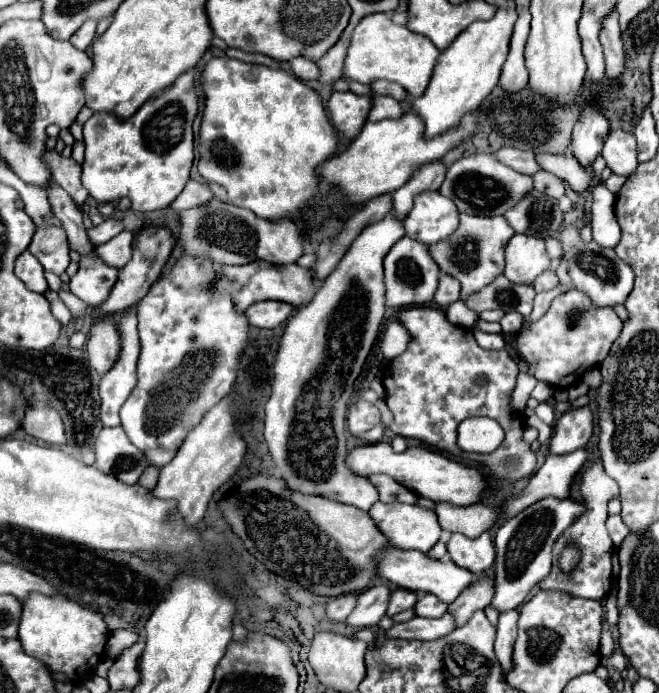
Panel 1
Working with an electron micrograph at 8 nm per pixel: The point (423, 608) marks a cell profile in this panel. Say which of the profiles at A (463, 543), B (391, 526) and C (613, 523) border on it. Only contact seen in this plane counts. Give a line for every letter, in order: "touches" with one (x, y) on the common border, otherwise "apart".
A: apart
B: apart
C: apart

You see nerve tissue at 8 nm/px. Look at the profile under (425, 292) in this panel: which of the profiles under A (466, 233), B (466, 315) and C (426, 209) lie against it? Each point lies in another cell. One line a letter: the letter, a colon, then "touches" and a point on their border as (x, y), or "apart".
A: touches (433, 259)
B: apart
C: touches (416, 239)

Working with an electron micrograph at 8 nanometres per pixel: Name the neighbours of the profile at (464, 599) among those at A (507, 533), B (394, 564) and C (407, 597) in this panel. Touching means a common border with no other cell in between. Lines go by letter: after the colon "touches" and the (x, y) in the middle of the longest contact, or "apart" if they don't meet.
A: touches (493, 592)
B: touches (463, 591)
C: apart

